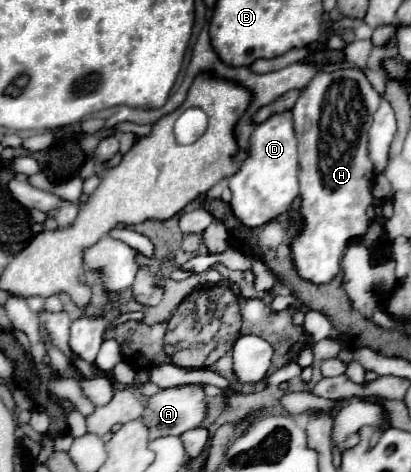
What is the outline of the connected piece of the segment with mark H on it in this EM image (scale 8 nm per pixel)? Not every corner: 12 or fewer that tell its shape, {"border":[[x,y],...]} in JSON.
{"border":[[316,72],[292,108],[298,274],[326,284],[368,230],[380,94]]}

